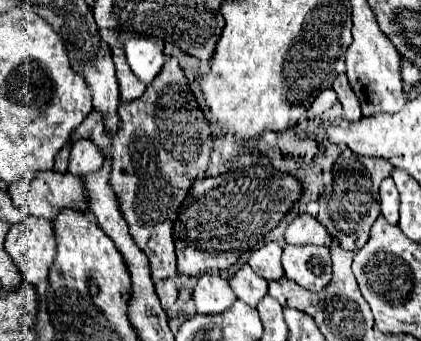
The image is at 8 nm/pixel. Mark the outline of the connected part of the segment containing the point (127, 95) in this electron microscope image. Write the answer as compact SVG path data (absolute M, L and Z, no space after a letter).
M115 44L111 48L111 56L117 68L117 80L119 80L119 96L123 102L131 102L137 100L143 92L145 92L145 84L139 82L139 78L135 78L135 74L131 74L131 68L127 66L125 54L123 54L123 46Z

